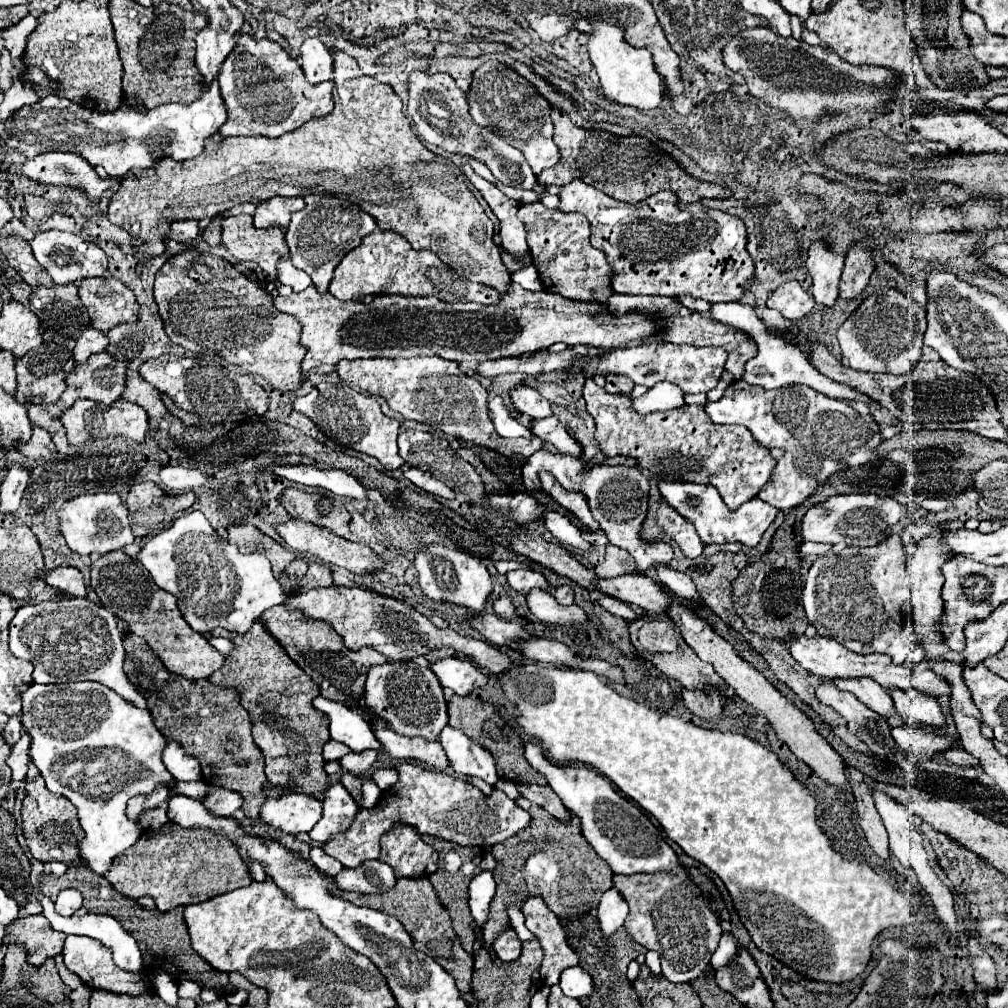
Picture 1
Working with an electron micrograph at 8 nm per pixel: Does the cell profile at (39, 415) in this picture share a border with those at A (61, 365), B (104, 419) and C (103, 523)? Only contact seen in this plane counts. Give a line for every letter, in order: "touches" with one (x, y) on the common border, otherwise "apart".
A: touches (41, 403)
B: touches (61, 421)
C: apart

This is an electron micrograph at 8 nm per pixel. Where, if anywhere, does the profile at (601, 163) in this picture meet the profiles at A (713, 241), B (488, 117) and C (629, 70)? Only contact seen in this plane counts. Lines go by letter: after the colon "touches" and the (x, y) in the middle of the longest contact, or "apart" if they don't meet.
A: touches (629, 202)
B: touches (557, 149)
C: apart

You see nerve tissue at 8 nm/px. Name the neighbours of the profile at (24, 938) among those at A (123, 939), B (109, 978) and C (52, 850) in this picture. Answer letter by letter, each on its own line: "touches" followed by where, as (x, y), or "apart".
A: touches (50, 927)
B: touches (63, 944)
C: apart

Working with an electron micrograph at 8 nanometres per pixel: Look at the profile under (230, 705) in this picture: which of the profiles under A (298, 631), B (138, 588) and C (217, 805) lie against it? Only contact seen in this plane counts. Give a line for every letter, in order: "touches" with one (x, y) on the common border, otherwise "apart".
A: apart
B: touches (162, 661)
C: touches (231, 791)

